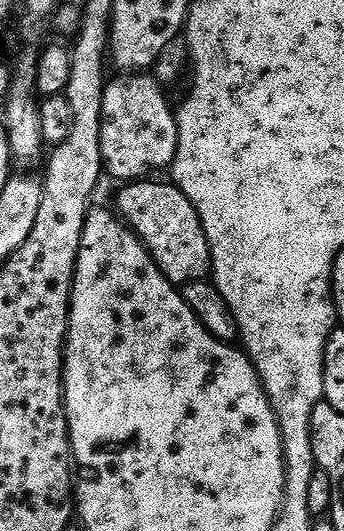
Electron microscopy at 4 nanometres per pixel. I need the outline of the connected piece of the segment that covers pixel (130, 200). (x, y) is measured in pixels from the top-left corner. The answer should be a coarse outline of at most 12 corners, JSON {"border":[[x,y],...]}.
{"border":[[125,184],[115,212],[177,287],[203,281],[212,252],[176,185]]}

